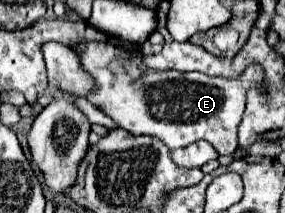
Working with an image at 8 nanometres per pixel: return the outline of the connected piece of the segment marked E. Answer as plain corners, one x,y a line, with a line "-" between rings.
84,41
84,45
72,45
74,53
84,67
84,71
94,77
96,89
88,93
88,101
102,109
118,127
124,127
132,135
152,135
164,141
170,149
186,147
194,141
206,139
216,147
220,155
232,155
238,149
238,123
246,109
248,89
256,87
258,91
266,91
266,77
260,63
250,63
238,77
210,77
204,73
182,73
182,71
150,71
144,69
142,55
124,53
124,49
116,49
116,45
108,45
108,41

